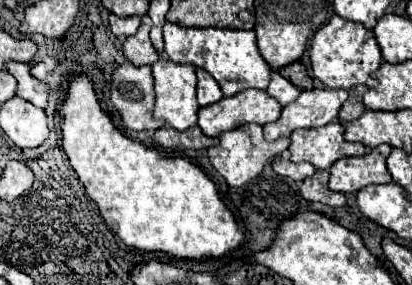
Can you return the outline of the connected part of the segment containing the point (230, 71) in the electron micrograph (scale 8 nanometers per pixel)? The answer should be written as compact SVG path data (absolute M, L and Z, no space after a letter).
M172 22L164 24L164 50L176 64L194 64L204 68L218 80L224 96L234 96L246 88L264 90L270 82L270 66L262 60L256 48L256 36L252 30L228 30L228 28L182 28Z

